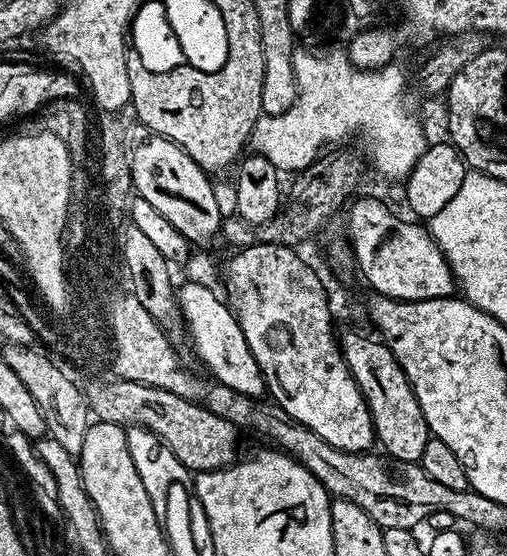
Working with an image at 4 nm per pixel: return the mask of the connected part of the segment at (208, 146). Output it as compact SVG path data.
M133 47L125 51L128 85L132 91L131 103L137 111L141 125L145 124L149 133L164 136L173 140L198 166L209 174L220 172L241 159L246 145L249 143L257 118L262 114L262 90L264 89L264 73L254 64L242 67L224 66L216 73L203 73L188 63L170 70L168 73L151 73L142 66L138 52Z

